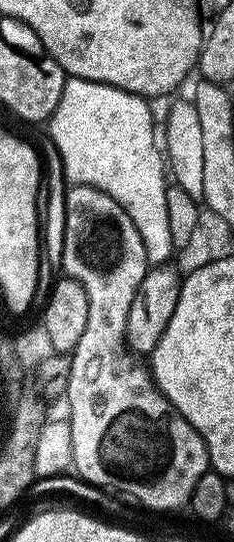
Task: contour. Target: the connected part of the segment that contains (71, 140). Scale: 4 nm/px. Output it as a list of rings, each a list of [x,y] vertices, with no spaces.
[[[66,79],[63,94],[59,98],[59,106],[47,121],[51,142],[59,150],[61,161],[65,167],[65,178],[70,185],[98,188],[106,192],[135,222],[135,230],[139,230],[139,238],[143,238],[145,253],[149,264],[161,266],[172,252],[175,245],[171,238],[171,230],[167,227],[167,168],[159,151],[159,140],[153,137],[153,116],[144,99],[130,92],[113,88],[109,84],[100,84],[90,80]]]

